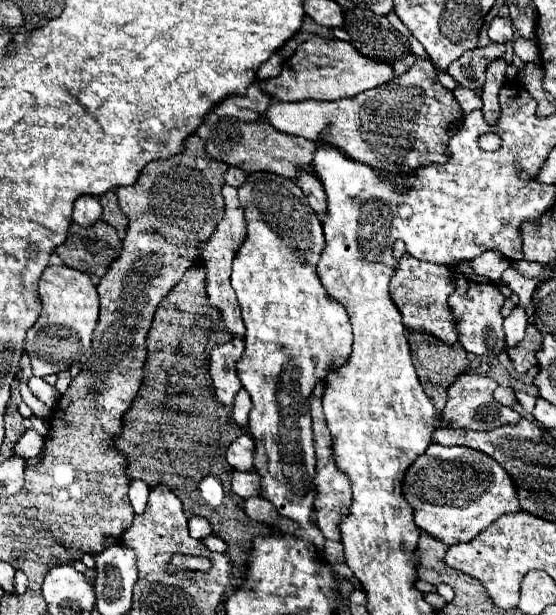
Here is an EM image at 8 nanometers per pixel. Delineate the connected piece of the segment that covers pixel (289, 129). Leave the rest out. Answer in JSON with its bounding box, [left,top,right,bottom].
[263,58,463,174]

